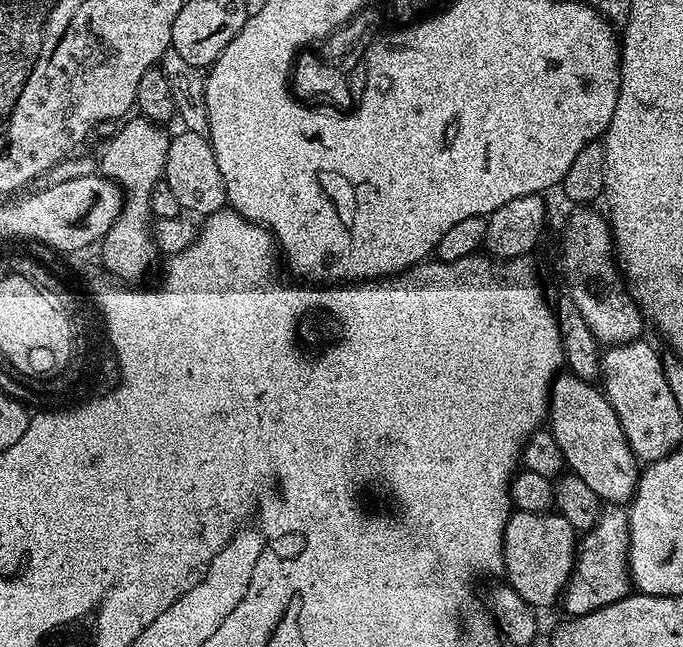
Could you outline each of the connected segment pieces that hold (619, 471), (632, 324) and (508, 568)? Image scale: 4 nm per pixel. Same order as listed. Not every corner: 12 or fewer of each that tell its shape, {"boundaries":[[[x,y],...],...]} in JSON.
{"boundaries":[[[552,381],[547,427],[565,465],[624,506],[642,471],[593,381]],[[580,206],[560,236],[567,299],[602,346],[639,340],[646,317],[609,221]],[[513,511],[503,575],[530,607],[561,599],[578,533],[555,511]]]}

